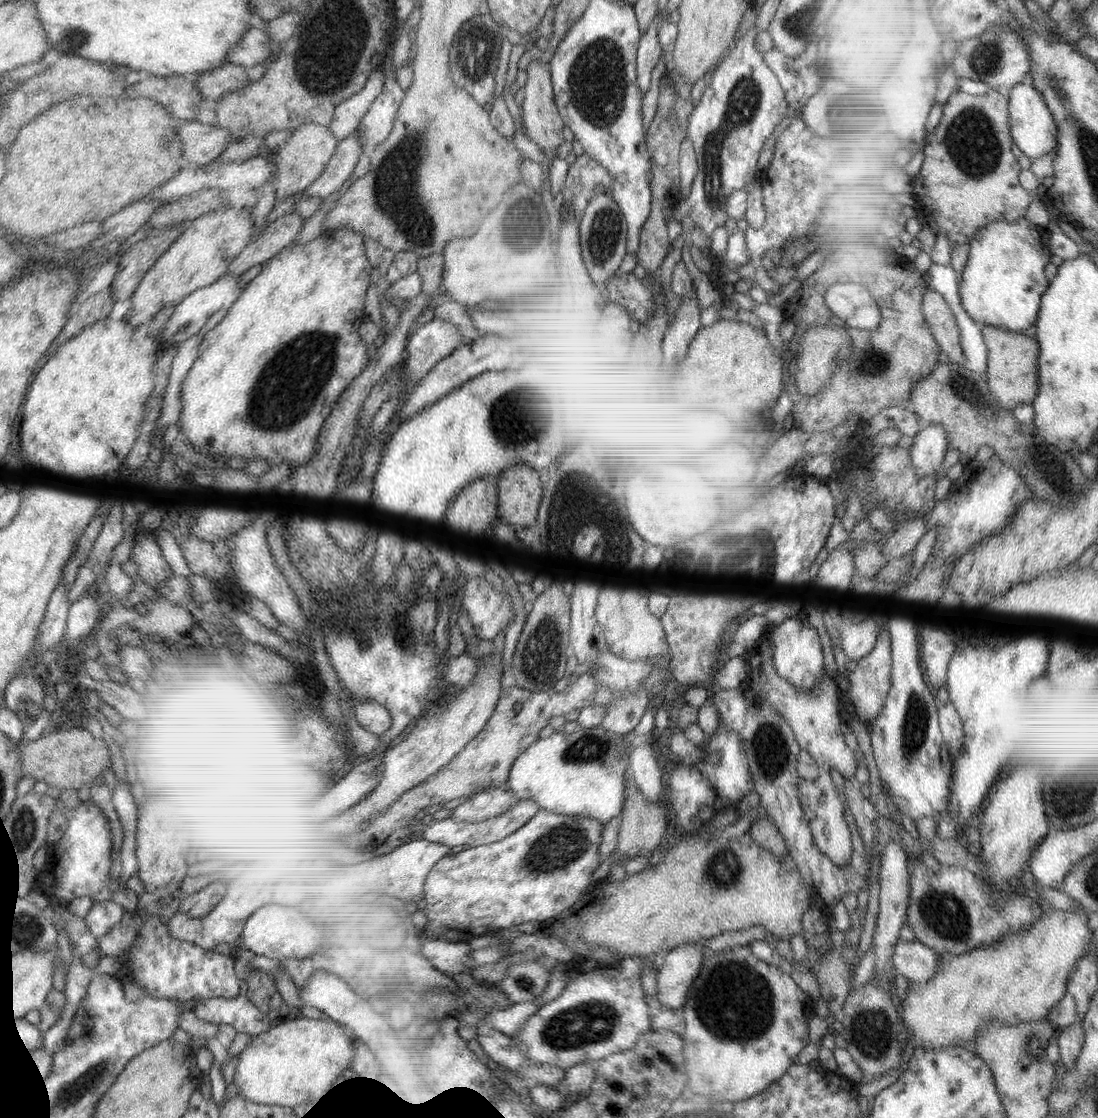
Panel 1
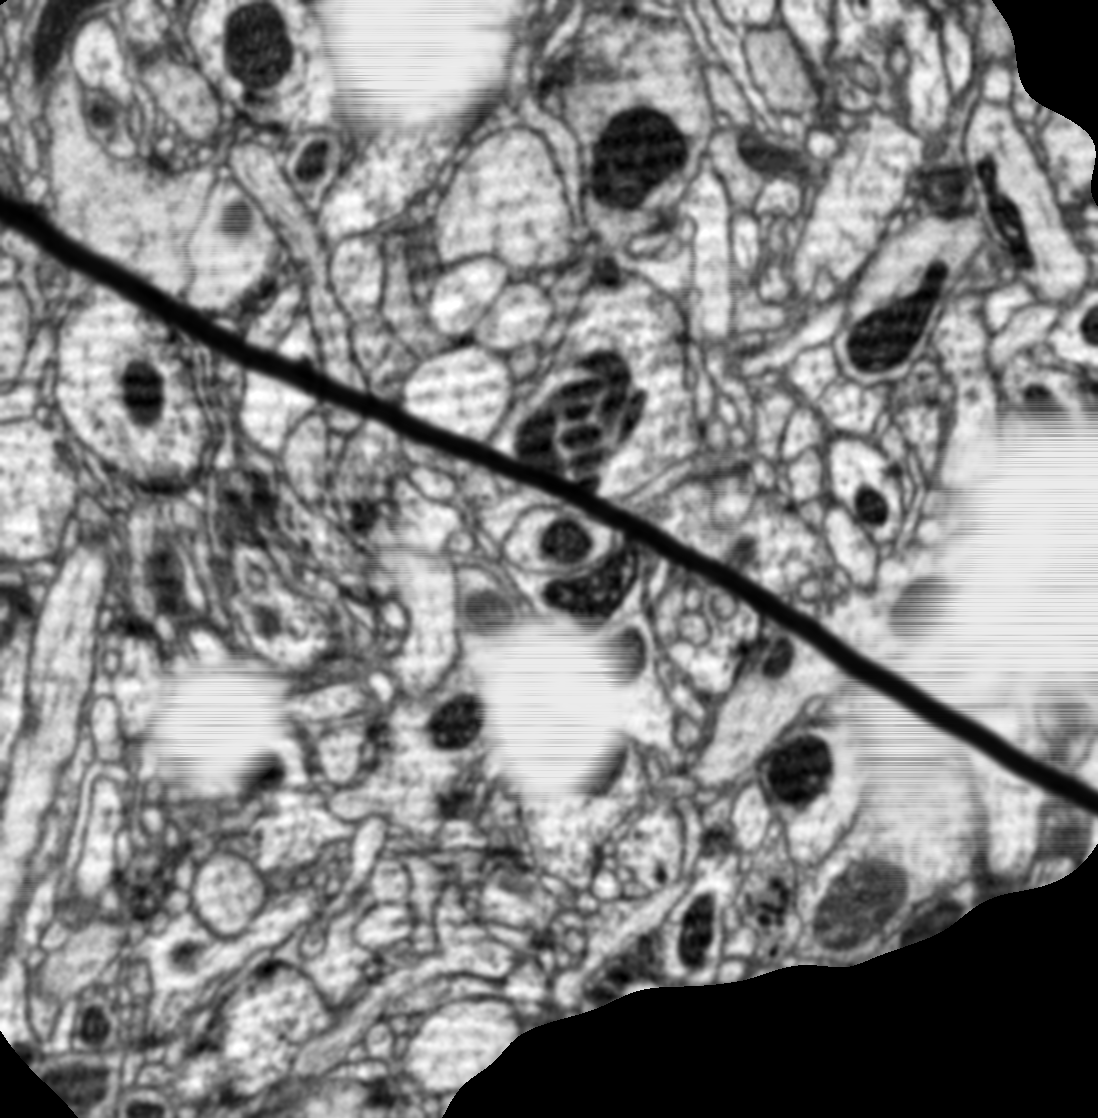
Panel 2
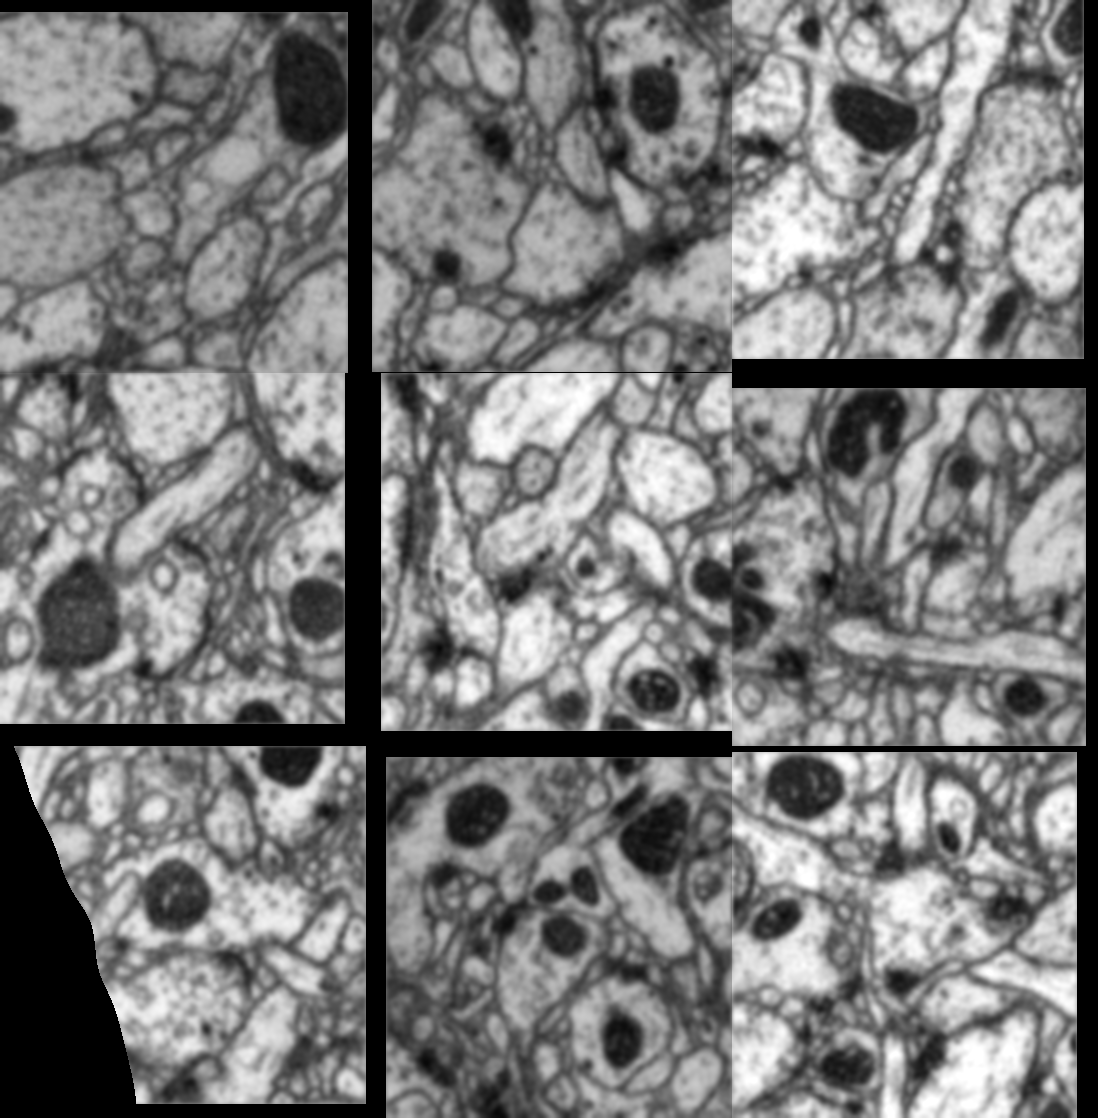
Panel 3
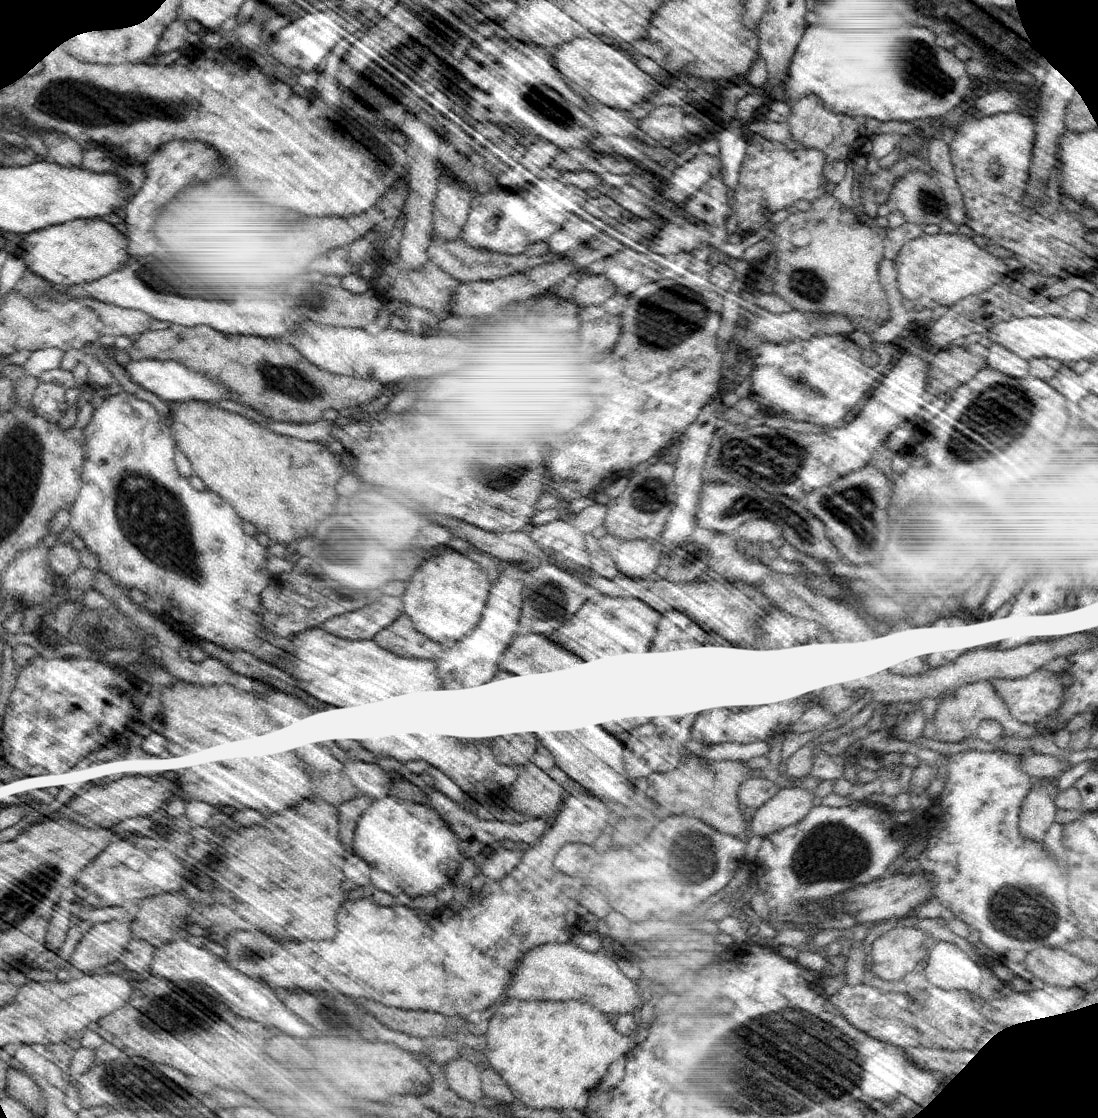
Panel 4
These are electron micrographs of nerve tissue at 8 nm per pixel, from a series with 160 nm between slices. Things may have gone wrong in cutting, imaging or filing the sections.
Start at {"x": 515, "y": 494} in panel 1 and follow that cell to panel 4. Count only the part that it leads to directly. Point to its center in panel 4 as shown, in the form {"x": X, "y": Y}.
{"x": 516, "y": 745}

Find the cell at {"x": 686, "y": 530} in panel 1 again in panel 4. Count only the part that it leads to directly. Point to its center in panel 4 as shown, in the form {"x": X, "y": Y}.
{"x": 444, "y": 602}

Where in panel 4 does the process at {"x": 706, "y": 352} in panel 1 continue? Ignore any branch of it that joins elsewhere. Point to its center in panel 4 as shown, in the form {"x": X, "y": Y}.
{"x": 276, "y": 484}

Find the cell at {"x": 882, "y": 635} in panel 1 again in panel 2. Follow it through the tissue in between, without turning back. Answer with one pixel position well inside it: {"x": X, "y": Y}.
{"x": 805, "y": 474}

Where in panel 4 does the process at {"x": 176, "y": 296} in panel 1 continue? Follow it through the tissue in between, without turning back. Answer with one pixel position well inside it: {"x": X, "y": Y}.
{"x": 373, "y": 1070}

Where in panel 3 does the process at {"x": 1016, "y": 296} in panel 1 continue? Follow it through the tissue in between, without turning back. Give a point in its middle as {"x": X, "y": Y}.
{"x": 1054, "y": 232}

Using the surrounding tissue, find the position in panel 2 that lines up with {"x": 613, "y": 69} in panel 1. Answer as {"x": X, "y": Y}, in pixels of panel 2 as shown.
{"x": 258, "y": 29}

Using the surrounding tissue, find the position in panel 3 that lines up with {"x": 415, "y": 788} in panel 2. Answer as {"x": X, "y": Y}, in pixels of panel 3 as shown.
{"x": 418, "y": 869}

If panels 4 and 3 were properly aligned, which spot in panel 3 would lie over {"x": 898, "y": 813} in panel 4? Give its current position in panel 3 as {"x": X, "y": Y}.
{"x": 312, "y": 824}

